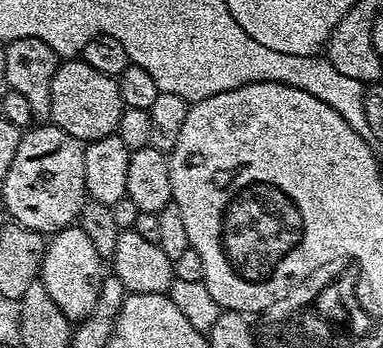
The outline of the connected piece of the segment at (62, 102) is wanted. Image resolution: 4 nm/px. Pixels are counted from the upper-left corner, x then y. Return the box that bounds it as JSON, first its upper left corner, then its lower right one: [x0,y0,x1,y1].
[50,57,122,144]

